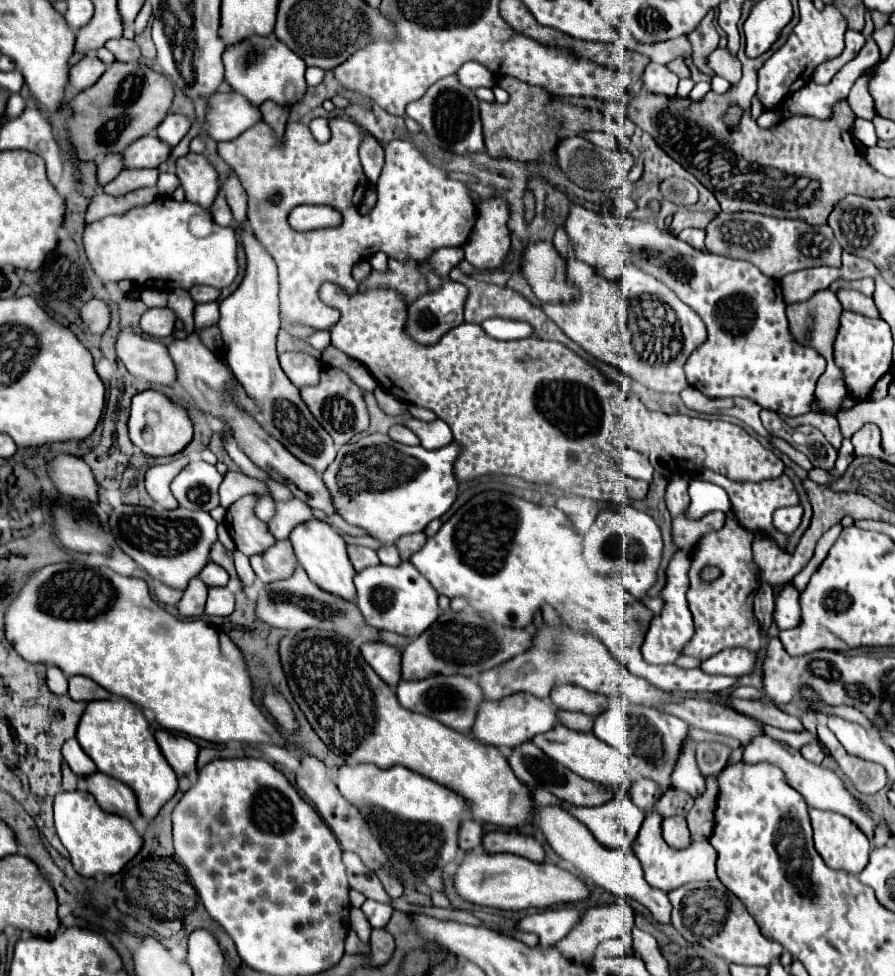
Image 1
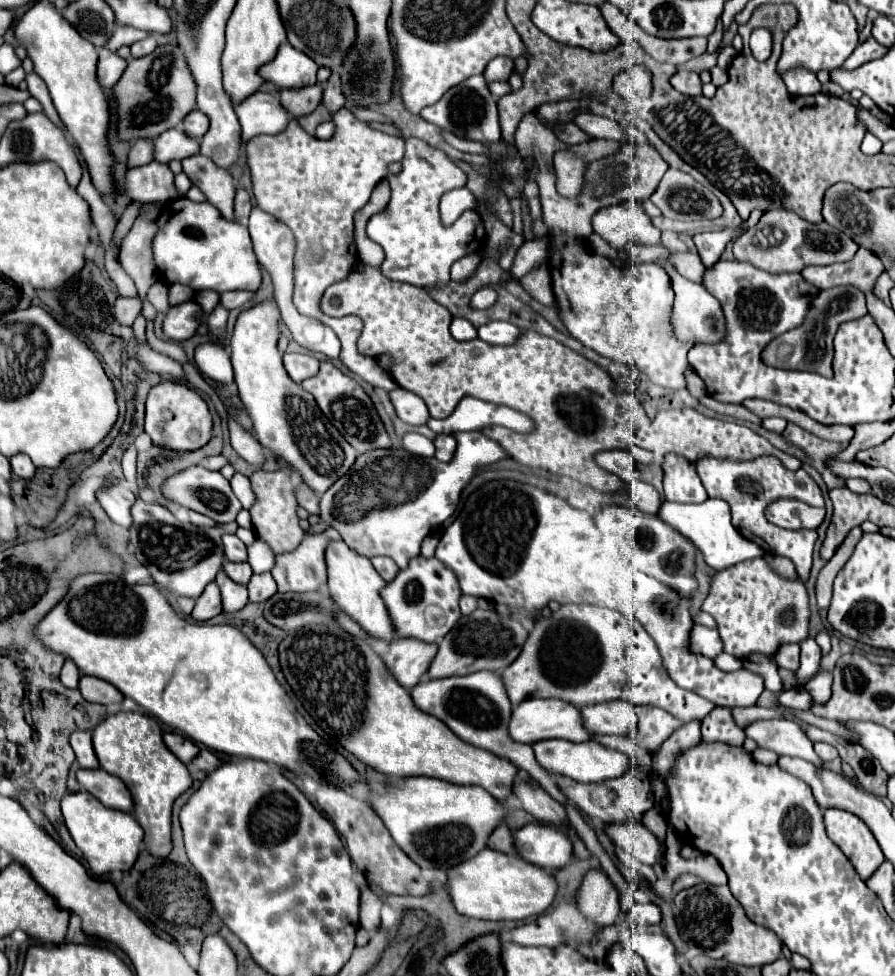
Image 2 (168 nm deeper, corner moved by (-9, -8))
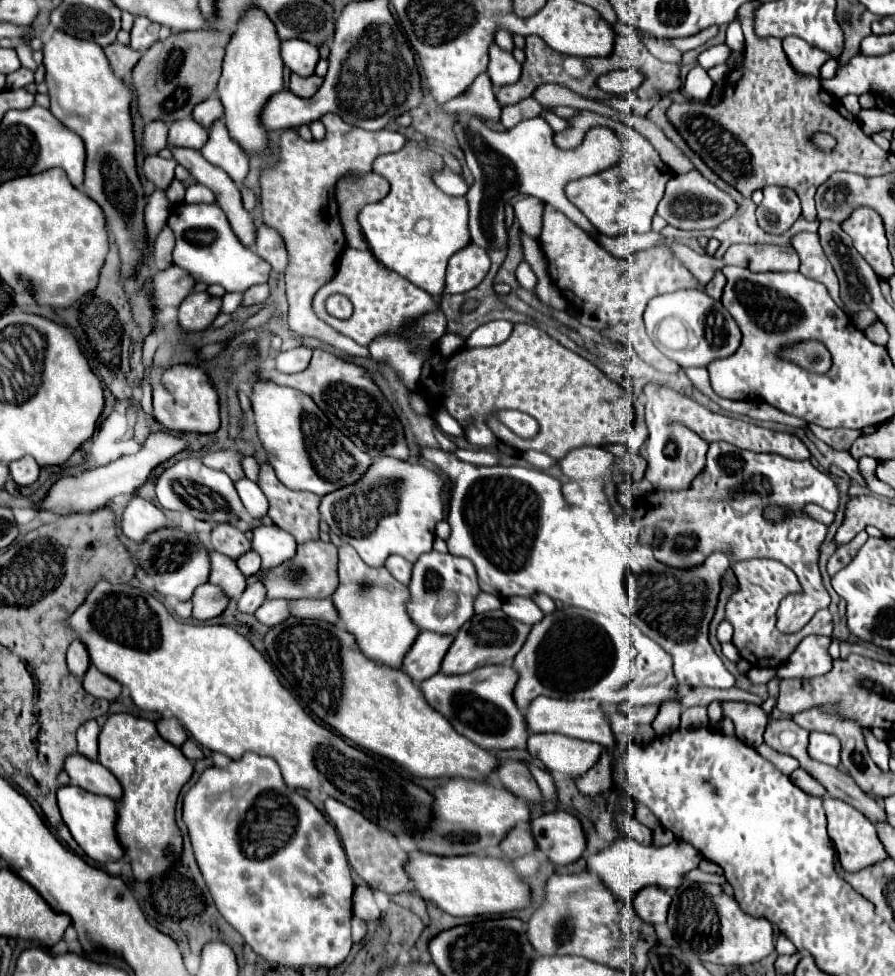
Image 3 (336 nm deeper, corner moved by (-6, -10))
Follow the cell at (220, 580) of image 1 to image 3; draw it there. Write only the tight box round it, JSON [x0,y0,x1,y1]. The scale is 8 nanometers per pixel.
[237,549,261,577]

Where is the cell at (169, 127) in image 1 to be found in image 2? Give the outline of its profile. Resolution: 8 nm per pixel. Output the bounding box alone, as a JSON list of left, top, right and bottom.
[182,111,208,139]

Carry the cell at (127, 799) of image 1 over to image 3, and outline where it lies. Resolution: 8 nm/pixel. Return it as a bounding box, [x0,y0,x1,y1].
[65,753,121,801]

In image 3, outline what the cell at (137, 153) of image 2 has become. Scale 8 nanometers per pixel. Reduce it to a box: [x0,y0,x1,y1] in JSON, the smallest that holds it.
[143,119,169,155]

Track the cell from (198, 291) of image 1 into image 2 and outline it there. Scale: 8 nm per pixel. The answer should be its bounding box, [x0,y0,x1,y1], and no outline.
[220,291,254,309]

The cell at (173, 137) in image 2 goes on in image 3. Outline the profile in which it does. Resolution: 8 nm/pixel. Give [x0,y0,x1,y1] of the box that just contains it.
[169,117,207,149]

